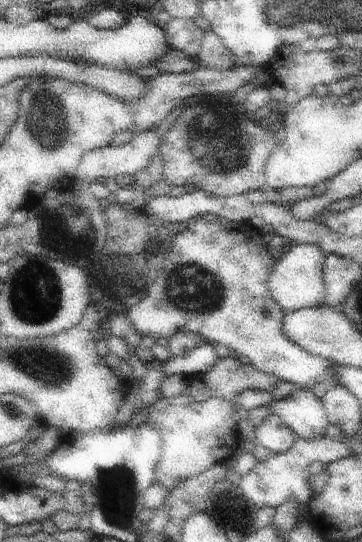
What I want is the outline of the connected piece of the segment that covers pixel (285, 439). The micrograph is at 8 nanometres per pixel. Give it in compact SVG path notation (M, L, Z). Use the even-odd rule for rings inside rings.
M271 414L255 428L255 440L271 454L285 454L291 448L295 434L287 428L287 424L283 424L279 416Z

